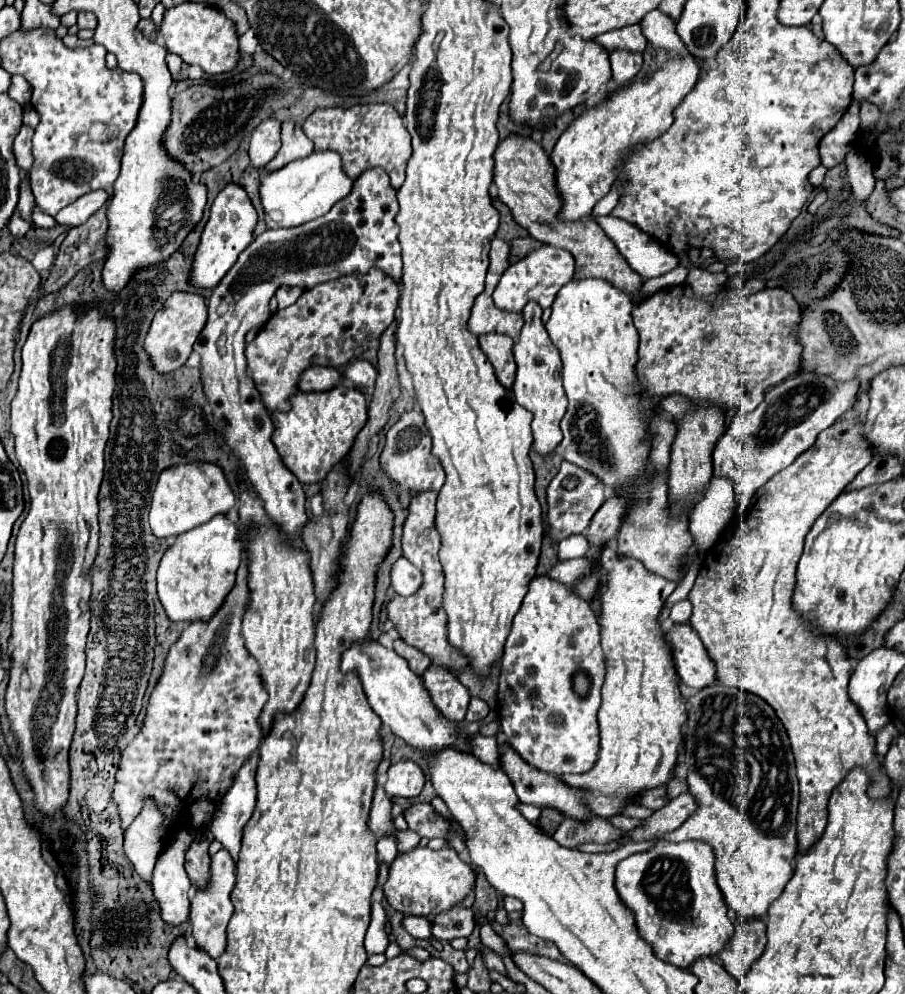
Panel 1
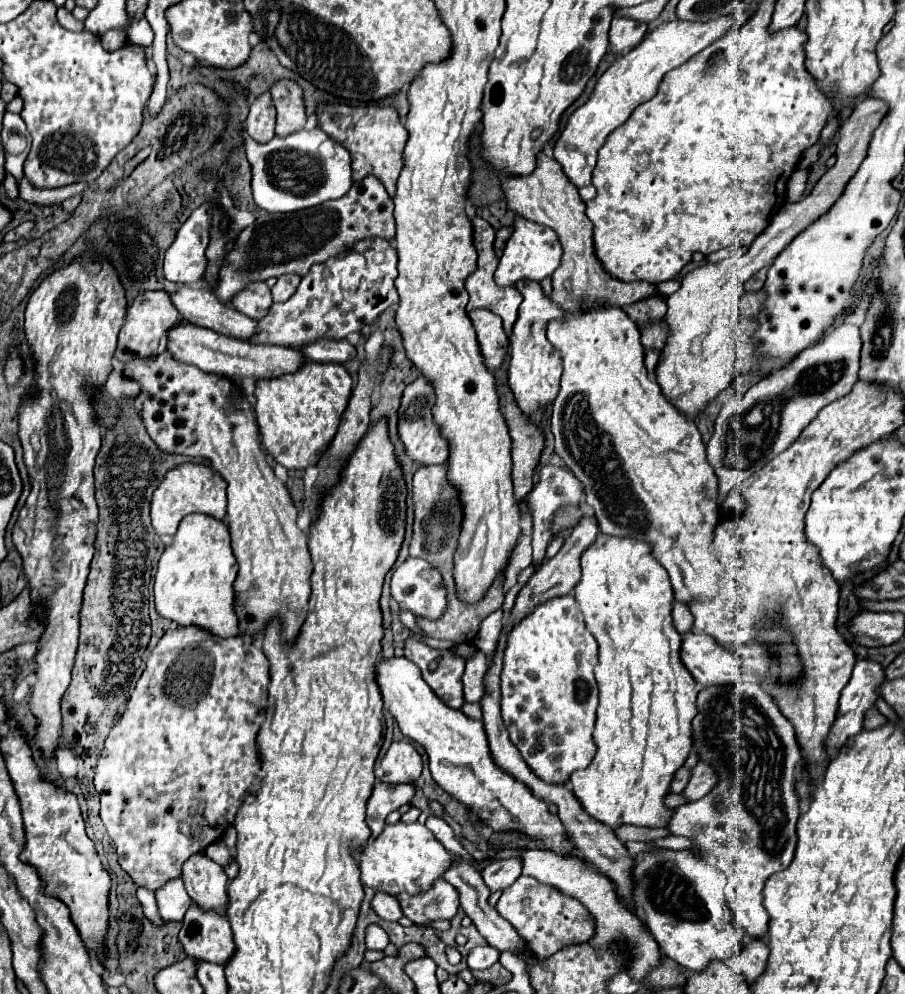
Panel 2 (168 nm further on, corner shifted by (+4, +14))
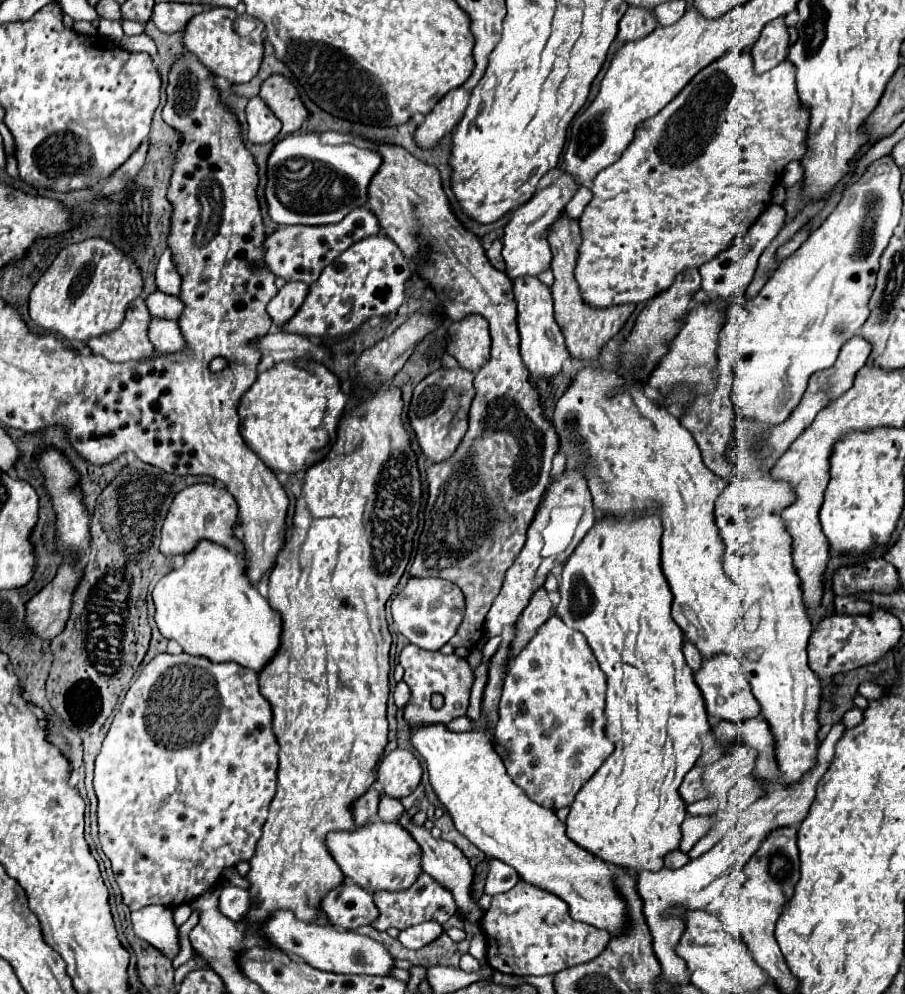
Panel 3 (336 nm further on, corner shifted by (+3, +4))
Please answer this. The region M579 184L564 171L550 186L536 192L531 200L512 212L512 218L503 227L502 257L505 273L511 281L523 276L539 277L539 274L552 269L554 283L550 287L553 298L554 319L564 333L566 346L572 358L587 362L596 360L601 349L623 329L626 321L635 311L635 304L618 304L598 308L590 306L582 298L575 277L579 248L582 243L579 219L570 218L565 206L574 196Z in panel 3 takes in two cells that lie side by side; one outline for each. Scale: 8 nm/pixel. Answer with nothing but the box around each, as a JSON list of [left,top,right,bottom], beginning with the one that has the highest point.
[[501,171,579,281],[547,211,636,362]]

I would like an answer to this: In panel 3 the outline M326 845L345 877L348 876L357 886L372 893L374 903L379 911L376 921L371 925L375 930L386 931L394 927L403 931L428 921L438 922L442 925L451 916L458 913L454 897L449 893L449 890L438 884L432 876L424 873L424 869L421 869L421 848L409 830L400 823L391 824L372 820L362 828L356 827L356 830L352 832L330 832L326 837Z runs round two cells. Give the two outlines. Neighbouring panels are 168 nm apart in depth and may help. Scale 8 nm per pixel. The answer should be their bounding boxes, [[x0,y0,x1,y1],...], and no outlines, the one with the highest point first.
[[326,820,424,895],[371,873,457,931]]

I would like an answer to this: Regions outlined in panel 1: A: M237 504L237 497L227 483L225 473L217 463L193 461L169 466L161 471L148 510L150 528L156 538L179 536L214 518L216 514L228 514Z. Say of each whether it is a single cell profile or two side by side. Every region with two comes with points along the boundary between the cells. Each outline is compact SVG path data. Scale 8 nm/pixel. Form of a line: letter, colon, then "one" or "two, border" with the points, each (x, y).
A: one

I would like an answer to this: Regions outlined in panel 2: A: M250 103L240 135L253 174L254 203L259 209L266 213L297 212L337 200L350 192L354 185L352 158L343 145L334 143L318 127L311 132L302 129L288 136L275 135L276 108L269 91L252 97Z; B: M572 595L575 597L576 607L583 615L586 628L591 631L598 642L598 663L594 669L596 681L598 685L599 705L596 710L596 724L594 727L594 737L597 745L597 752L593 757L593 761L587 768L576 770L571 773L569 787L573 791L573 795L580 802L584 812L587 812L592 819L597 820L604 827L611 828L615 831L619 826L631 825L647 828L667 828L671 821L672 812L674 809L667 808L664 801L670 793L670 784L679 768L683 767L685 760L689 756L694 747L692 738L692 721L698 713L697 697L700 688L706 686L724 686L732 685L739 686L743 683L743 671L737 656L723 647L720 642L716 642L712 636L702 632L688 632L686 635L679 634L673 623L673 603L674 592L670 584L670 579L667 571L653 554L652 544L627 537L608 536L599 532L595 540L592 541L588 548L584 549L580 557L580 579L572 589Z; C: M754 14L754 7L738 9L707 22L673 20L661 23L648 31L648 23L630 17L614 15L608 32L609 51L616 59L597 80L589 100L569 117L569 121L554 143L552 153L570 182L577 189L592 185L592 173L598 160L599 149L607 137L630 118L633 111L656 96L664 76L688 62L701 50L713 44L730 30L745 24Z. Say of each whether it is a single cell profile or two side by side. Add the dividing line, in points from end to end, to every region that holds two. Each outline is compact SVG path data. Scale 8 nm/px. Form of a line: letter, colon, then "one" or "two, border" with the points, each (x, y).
A: two, border (243, 128), (248, 135), (260, 142), (267, 141), (275, 135)
B: two, border (682, 635), (679, 657), (683, 666), (691, 674), (699, 688)
C: two, border (648, 31), (633, 47), (616, 56)

